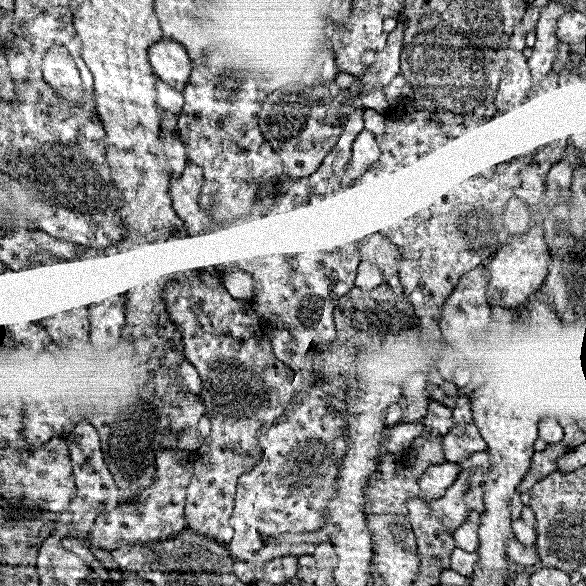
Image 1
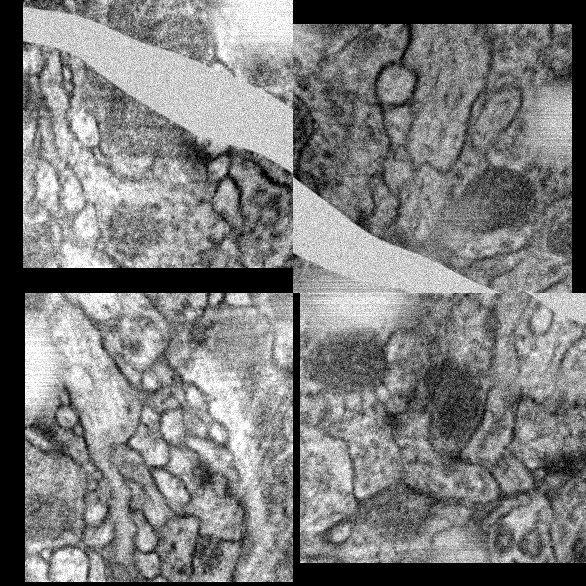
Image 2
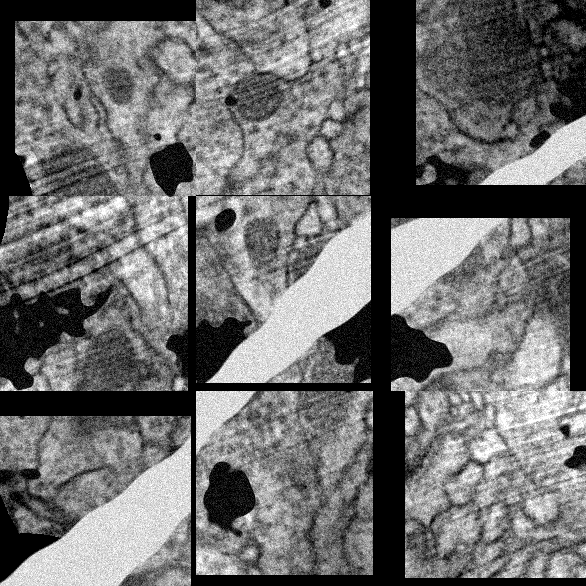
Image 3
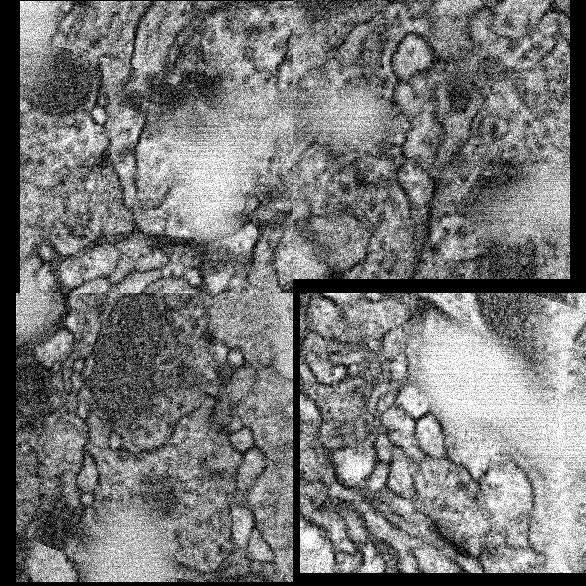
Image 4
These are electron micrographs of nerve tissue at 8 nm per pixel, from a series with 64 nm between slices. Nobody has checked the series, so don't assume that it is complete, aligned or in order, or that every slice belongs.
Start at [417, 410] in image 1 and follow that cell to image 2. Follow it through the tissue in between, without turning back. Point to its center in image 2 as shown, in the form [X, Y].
[195, 399]

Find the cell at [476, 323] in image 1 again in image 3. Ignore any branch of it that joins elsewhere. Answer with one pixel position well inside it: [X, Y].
[474, 388]

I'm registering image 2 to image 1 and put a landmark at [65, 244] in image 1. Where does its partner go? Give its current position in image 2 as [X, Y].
[502, 258]

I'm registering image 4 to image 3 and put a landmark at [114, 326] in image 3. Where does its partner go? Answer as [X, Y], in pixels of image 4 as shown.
[192, 68]

